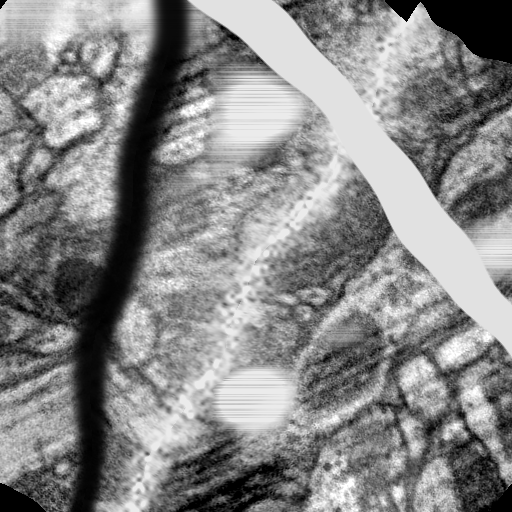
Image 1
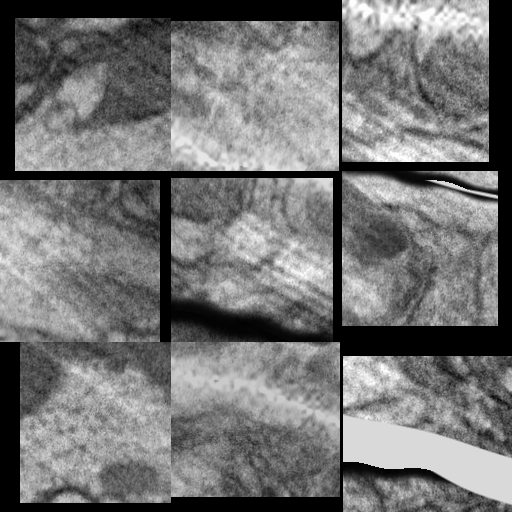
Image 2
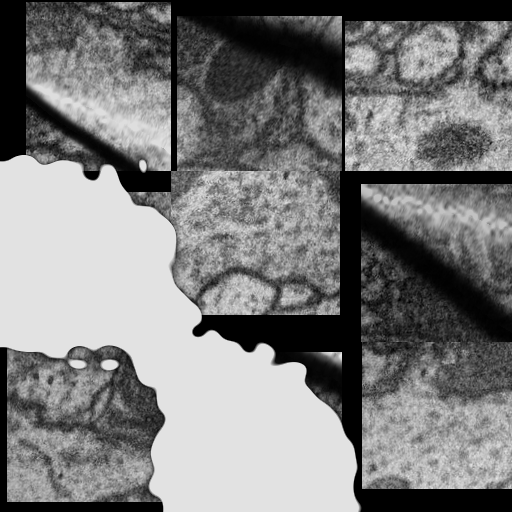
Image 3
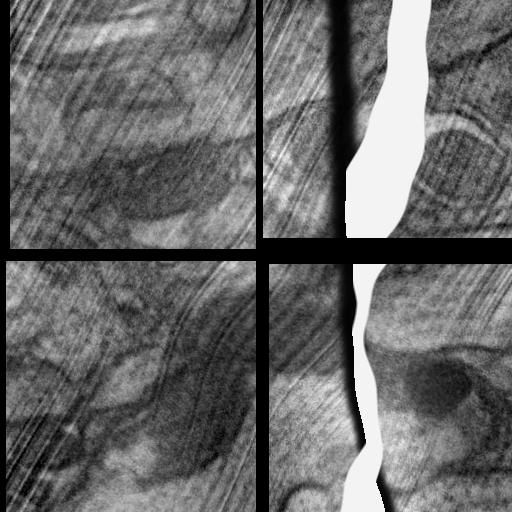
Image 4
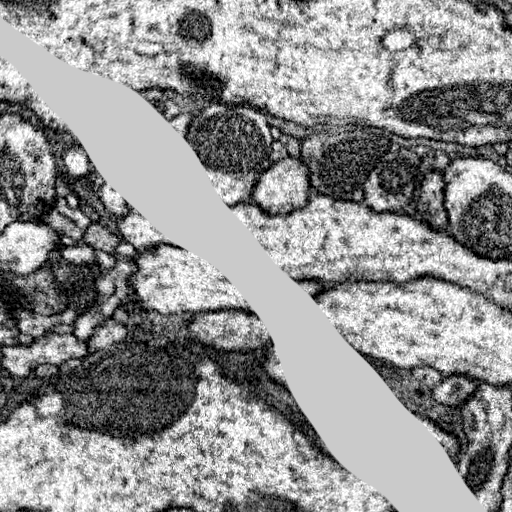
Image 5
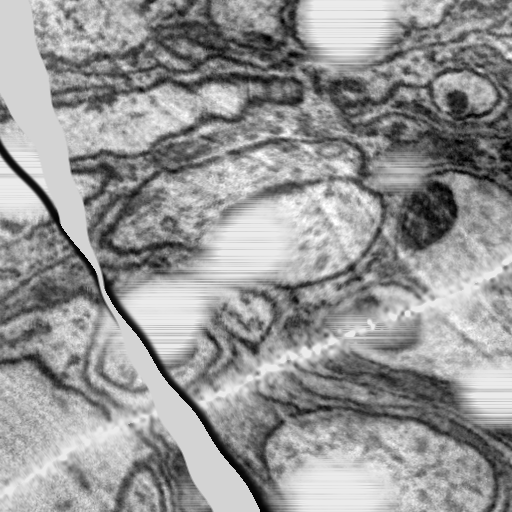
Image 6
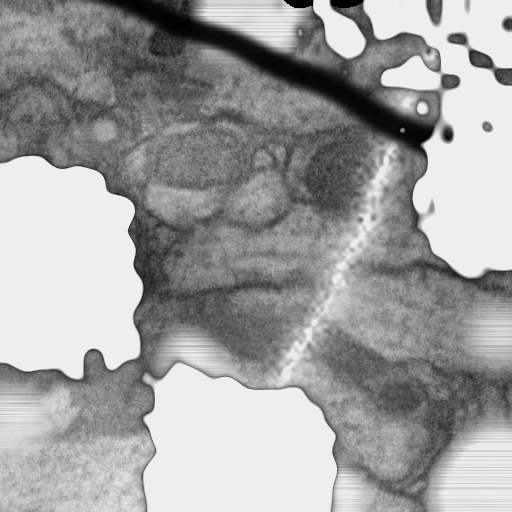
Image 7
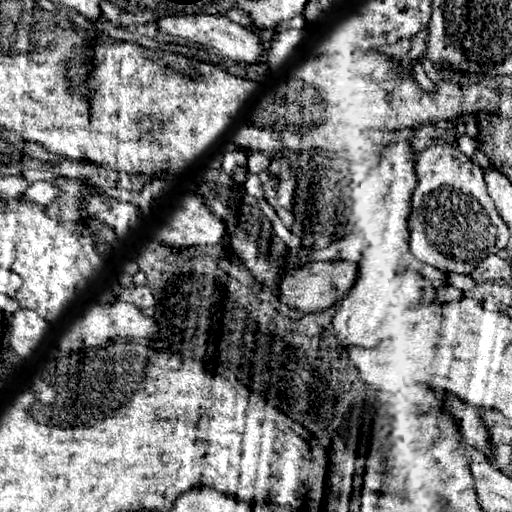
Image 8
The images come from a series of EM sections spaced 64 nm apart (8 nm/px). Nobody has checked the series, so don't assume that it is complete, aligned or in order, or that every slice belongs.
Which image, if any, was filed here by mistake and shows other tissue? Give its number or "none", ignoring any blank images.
6

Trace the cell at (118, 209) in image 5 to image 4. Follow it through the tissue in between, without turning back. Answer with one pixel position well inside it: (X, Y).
(106, 212)

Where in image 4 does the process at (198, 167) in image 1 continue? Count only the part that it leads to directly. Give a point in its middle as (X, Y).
(163, 335)

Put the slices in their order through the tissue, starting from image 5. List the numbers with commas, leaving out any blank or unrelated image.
5, 7, 2, 4, 3, 8, 1

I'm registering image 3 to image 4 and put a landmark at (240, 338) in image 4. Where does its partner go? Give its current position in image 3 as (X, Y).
(426, 309)

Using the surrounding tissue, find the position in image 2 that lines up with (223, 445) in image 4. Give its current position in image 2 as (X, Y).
(168, 102)

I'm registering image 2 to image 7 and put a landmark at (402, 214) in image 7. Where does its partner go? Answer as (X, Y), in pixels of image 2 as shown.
(381, 82)

